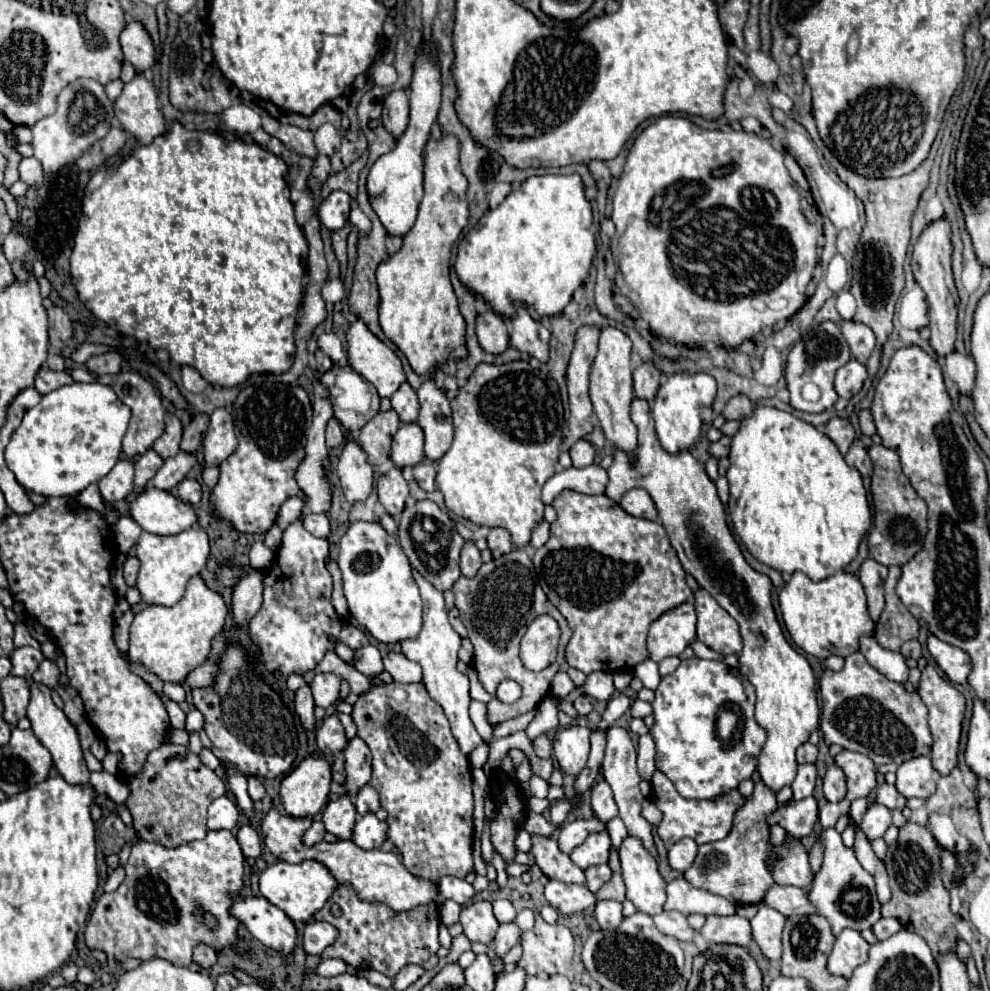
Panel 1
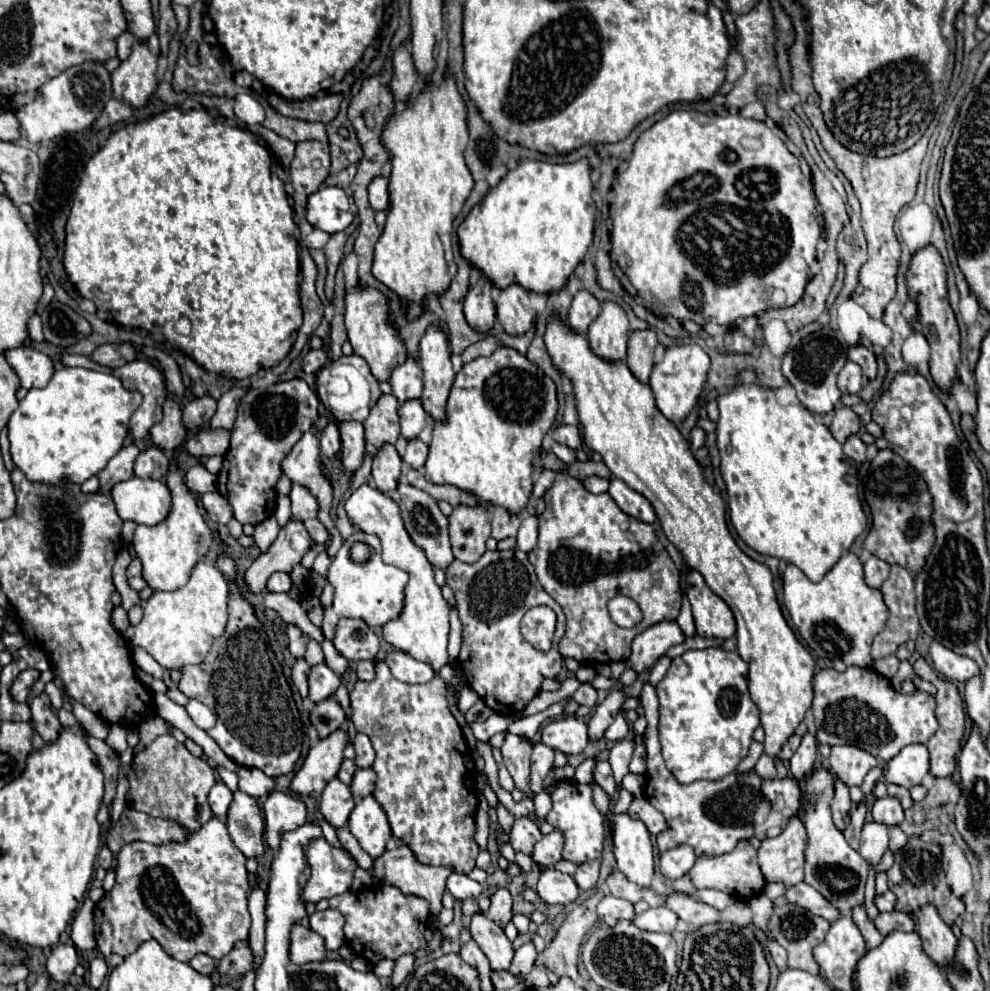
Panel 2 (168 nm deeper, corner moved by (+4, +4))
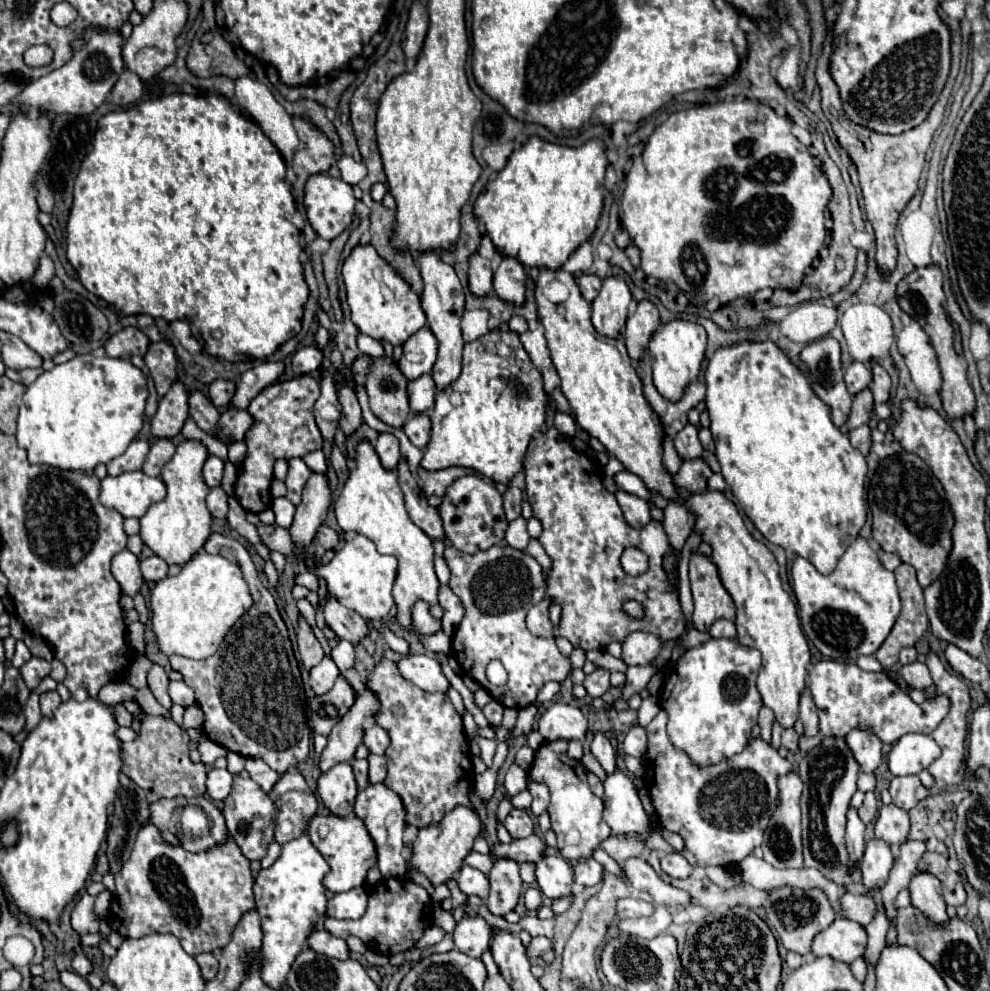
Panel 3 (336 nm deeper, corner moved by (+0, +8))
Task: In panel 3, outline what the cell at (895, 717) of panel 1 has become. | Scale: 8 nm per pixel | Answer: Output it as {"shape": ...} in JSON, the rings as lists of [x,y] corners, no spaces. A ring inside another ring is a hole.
{"shape":[[[819,661],[809,673],[807,687],[819,709],[819,729],[825,737],[845,737],[853,729],[865,729],[885,745],[893,745],[907,733],[933,733],[949,713],[947,695],[933,695],[919,705],[885,673],[869,673],[855,663]]]}

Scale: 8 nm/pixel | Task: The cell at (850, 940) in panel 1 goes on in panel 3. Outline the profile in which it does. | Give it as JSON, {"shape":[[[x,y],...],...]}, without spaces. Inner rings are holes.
{"shape":[[[837,917],[827,929],[823,929],[813,939],[813,955],[829,955],[841,963],[853,963],[857,957],[865,955],[867,931],[849,919]]]}

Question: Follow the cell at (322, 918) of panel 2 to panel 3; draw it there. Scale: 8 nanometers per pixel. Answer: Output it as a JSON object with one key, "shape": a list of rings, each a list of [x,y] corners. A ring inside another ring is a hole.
{"shape":[[[355,887],[347,893],[337,893],[327,903],[327,917],[335,919],[359,919],[367,907],[365,887]]]}

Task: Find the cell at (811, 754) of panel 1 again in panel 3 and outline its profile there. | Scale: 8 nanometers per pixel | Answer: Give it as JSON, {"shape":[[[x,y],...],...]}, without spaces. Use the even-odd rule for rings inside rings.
{"shape":[[[785,729],[781,735],[781,743],[783,747],[787,747],[789,751],[797,751],[799,749],[799,735],[793,729]]]}

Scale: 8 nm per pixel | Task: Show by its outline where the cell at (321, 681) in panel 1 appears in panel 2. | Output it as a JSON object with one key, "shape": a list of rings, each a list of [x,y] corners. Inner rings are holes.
{"shape":[[[325,663],[315,665],[309,675],[309,699],[313,703],[319,703],[319,701],[331,697],[337,691],[339,683],[341,683],[339,677]]]}

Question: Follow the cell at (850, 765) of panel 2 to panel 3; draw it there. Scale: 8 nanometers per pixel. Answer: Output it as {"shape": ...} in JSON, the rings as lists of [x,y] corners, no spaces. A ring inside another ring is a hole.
{"shape":[[[851,731],[847,737],[847,747],[851,749],[855,761],[863,773],[873,773],[881,763],[881,741],[867,731]]]}

